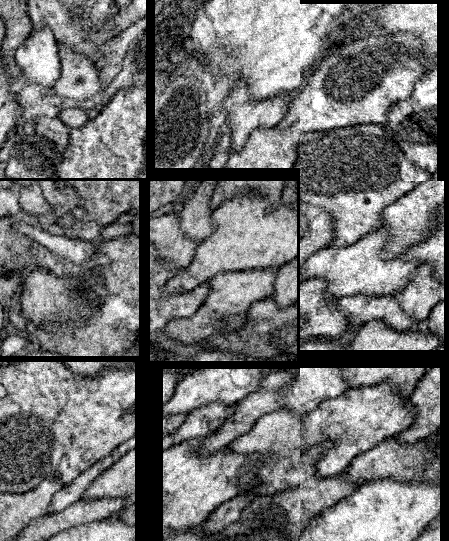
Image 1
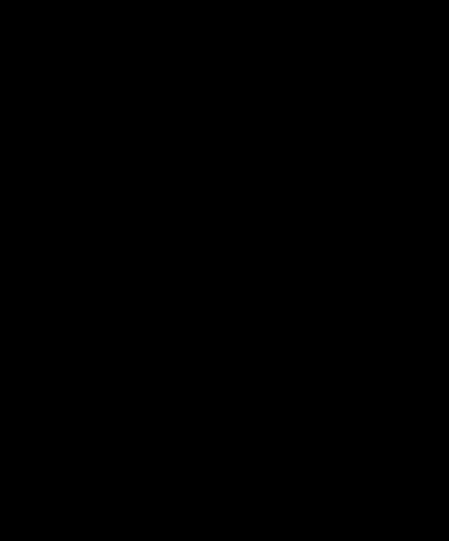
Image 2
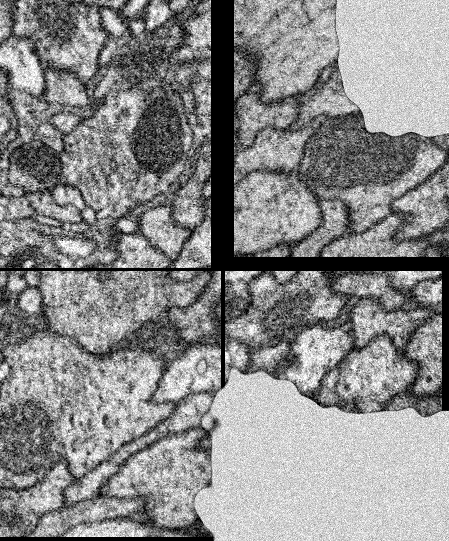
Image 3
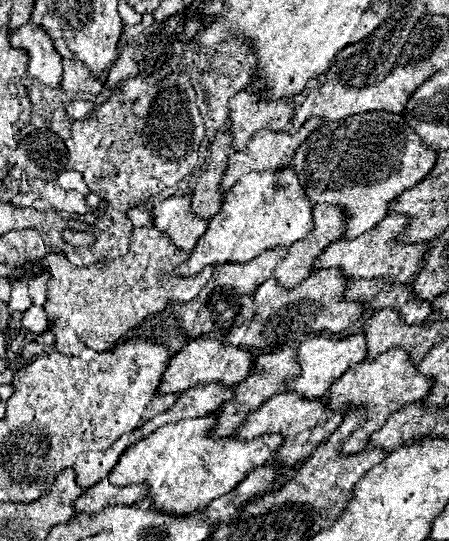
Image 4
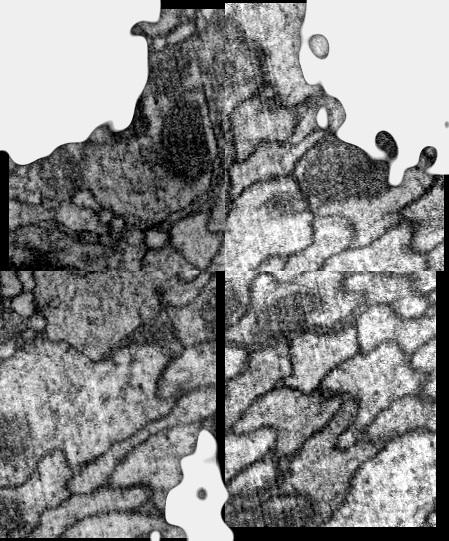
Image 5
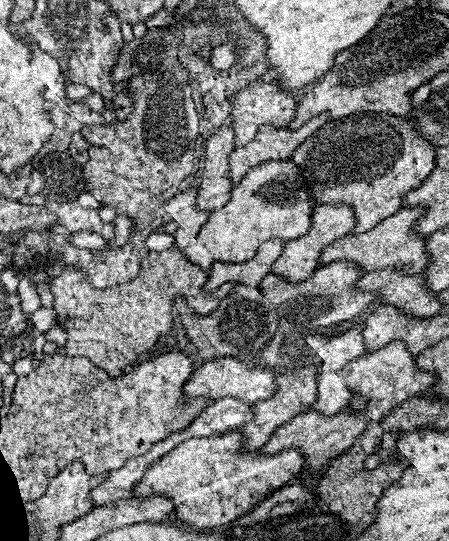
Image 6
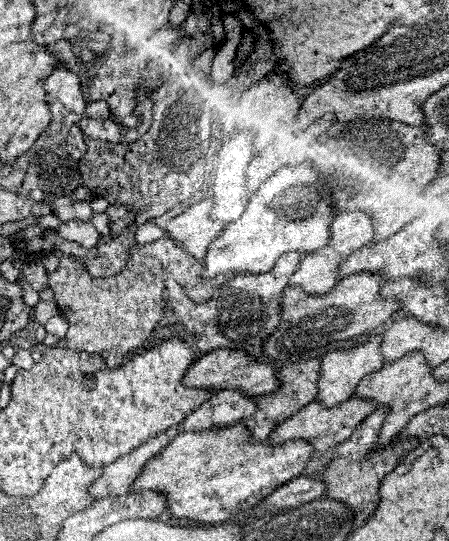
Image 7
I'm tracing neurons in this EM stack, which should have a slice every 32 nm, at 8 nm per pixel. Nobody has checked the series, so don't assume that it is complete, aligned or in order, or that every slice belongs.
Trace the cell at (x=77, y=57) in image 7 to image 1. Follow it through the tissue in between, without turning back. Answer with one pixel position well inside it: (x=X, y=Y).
(x=71, y=12)

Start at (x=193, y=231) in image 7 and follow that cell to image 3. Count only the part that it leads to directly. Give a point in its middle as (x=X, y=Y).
(x=156, y=224)

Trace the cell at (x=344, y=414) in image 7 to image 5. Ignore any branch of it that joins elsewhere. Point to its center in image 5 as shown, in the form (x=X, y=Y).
(x=296, y=416)

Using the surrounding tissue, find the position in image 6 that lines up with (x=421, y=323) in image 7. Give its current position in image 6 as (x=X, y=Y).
(x=406, y=309)

